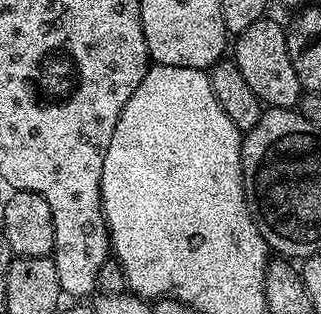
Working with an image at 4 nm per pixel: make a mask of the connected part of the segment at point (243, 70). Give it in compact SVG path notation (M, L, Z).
M264 16L252 23L252 27L237 34L235 41L238 42L235 45L233 42L232 45L232 60L240 67L240 75L244 75L248 87L256 91L263 106L271 109L294 109L299 104L304 90L298 82L296 67L292 67L292 59L288 55L286 29L270 20L269 16Z

